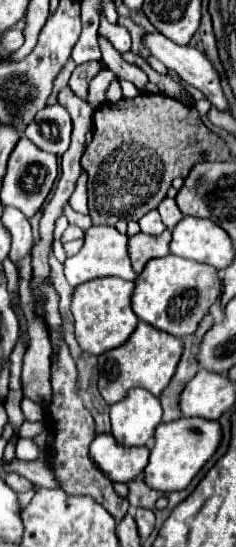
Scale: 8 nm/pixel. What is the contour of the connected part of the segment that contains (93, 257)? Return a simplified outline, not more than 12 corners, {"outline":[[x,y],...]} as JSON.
{"outline":[[92,225],[64,261],[72,287],[98,277],[134,281],[116,227]]}

